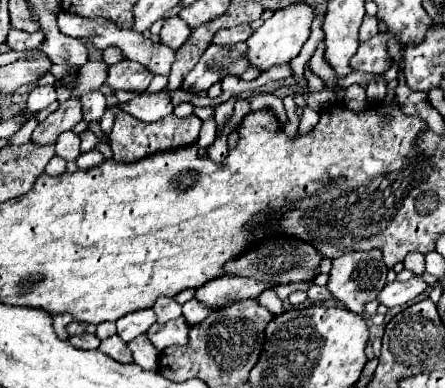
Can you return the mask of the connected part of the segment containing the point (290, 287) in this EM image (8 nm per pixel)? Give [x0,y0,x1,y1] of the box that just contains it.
[271,282,309,300]

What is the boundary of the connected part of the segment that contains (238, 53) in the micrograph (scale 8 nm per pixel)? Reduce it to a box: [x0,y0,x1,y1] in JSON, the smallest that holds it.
[182,43,248,93]

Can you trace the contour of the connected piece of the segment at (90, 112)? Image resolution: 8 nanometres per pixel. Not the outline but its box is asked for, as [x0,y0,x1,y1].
[82,91,106,123]

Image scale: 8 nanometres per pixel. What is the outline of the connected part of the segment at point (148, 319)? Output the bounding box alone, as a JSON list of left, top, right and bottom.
[116,309,156,341]

